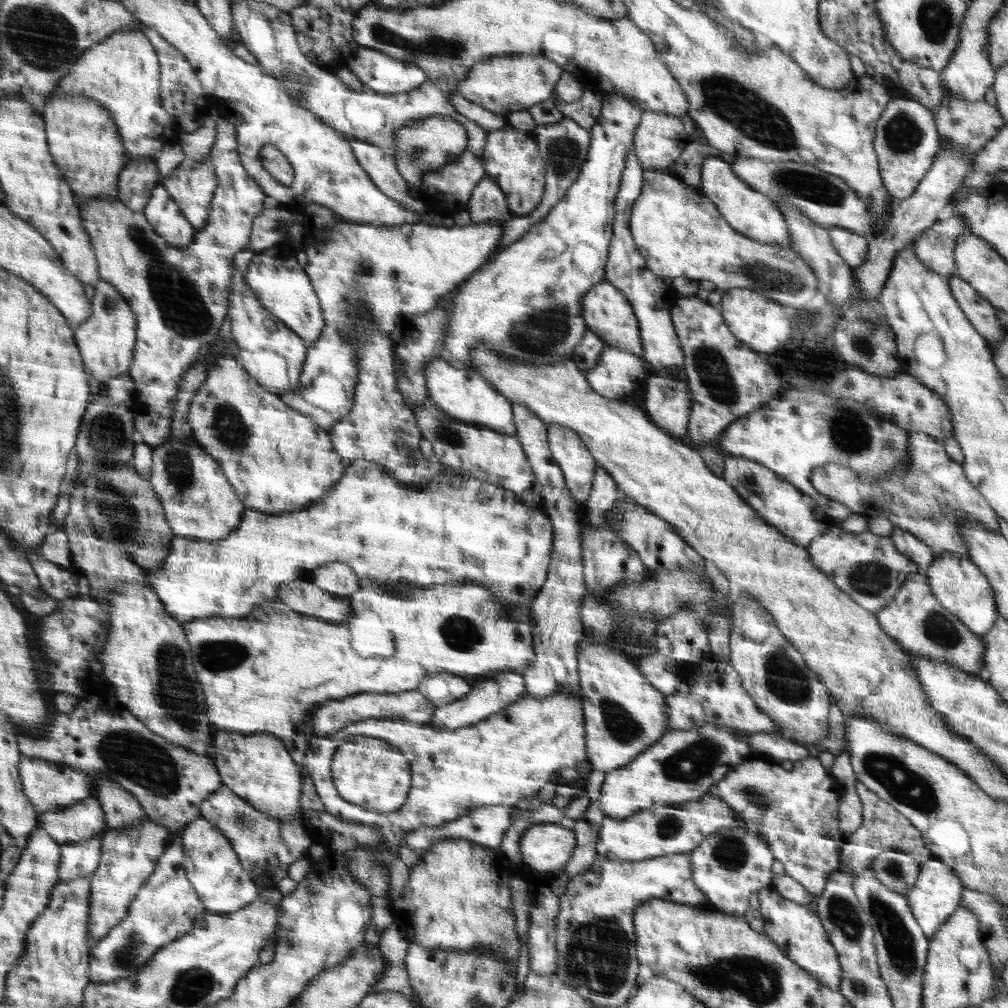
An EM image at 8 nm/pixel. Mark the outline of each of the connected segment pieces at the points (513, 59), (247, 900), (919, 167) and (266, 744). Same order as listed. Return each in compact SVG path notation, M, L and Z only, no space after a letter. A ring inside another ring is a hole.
M509 54L485 58L477 63L460 84L458 94L466 100L506 118L511 112L528 109L552 97L552 91L562 80L563 67L550 58L534 54Z
M202 814L192 821L184 830L181 841L186 853L184 867L199 899L208 911L212 913L235 913L251 904L258 896L257 883L250 878L250 872L240 866L239 855L235 853L231 842L208 822Z
M914 98L892 99L883 111L880 126L875 129L875 150L880 150L880 170L884 170L883 182L888 182L889 194L896 200L912 197L940 153L942 138L931 108Z
M217 730L212 740L214 765L223 781L240 798L247 799L252 806L267 811L276 818L301 818L302 773L284 743L272 734L238 734Z

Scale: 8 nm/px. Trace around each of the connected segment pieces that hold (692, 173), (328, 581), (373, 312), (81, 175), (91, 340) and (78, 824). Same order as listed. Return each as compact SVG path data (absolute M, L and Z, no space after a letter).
M692 142L682 149L680 156L670 166L670 172L683 178L692 186L699 186L701 182L702 163L709 157L709 154L719 154L721 151L702 142Z
M332 562L311 573L311 584L337 599L348 599L359 590L359 576L346 563Z
M341 219L327 226L325 240L317 246L308 245L304 250L308 259L307 273L311 275L316 294L320 294L319 302L324 302L324 314L328 314L328 330L324 330L324 338L314 342L311 353L307 354L299 378L300 386L292 392L281 394L282 401L310 417L324 430L345 420L354 404L354 385L358 384L359 352L355 341L357 320L366 317L389 336L397 322L412 320L418 315L431 312L438 306L440 298L456 290L468 276L486 264L494 252L498 252L504 234L504 222L508 222L508 219L464 226L455 224L451 227L429 223L386 226Z
M53 94L45 109L51 153L55 155L76 190L76 202L92 201L96 197L118 199L118 183L121 170L126 165L122 137L116 122L102 104L84 95Z
M99 279L95 287L95 295L91 300L92 314L88 322L74 327L77 344L88 370L95 384L98 382L111 382L117 377L125 375L134 358L135 344L138 341L138 315L123 298L122 293L110 282Z
M88 797L62 810L40 815L39 825L61 844L82 842L109 833L99 799Z

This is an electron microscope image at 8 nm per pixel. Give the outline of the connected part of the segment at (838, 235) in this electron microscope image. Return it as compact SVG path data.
M840 226L828 228L828 231L835 249L851 267L857 268L865 263L869 247L869 240L865 236Z

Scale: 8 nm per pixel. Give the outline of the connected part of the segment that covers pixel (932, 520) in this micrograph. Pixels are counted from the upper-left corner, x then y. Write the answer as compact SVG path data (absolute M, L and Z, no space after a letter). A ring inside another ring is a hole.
M912 432L910 435L910 465L903 473L894 473L887 479L871 481L862 478L851 468L832 463L814 470L811 481L820 494L843 504L868 518L886 517L902 530L911 532L918 540L932 548L934 559L943 553L968 558L959 524L965 518L982 522L991 530L999 530L998 517L979 489L967 478L964 466L953 460L941 442L933 436Z

